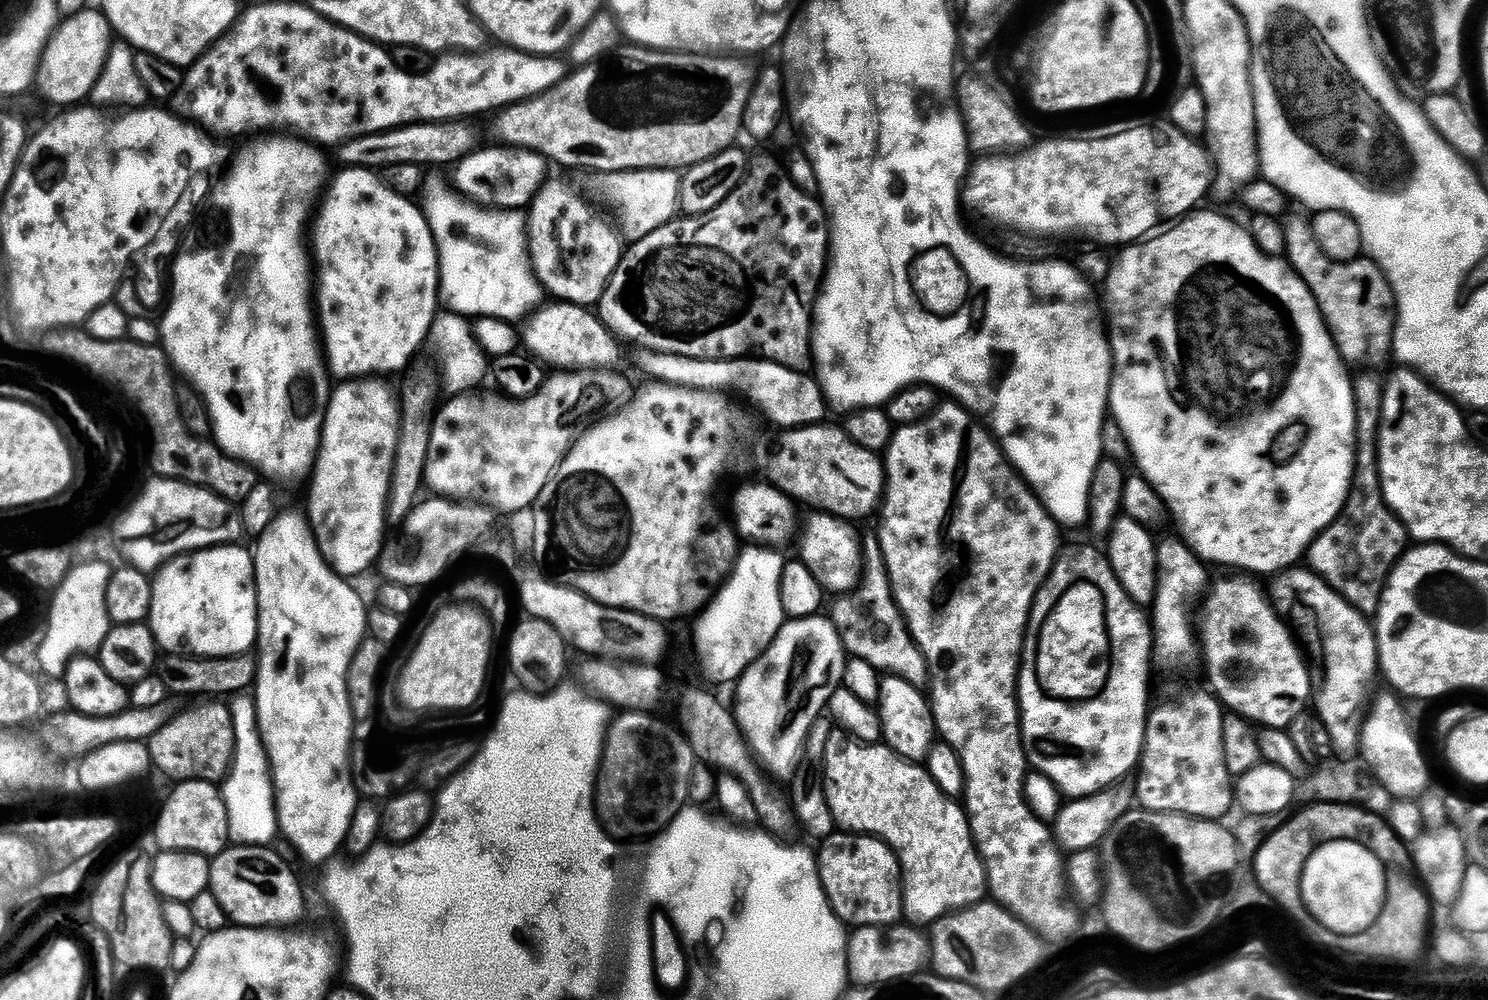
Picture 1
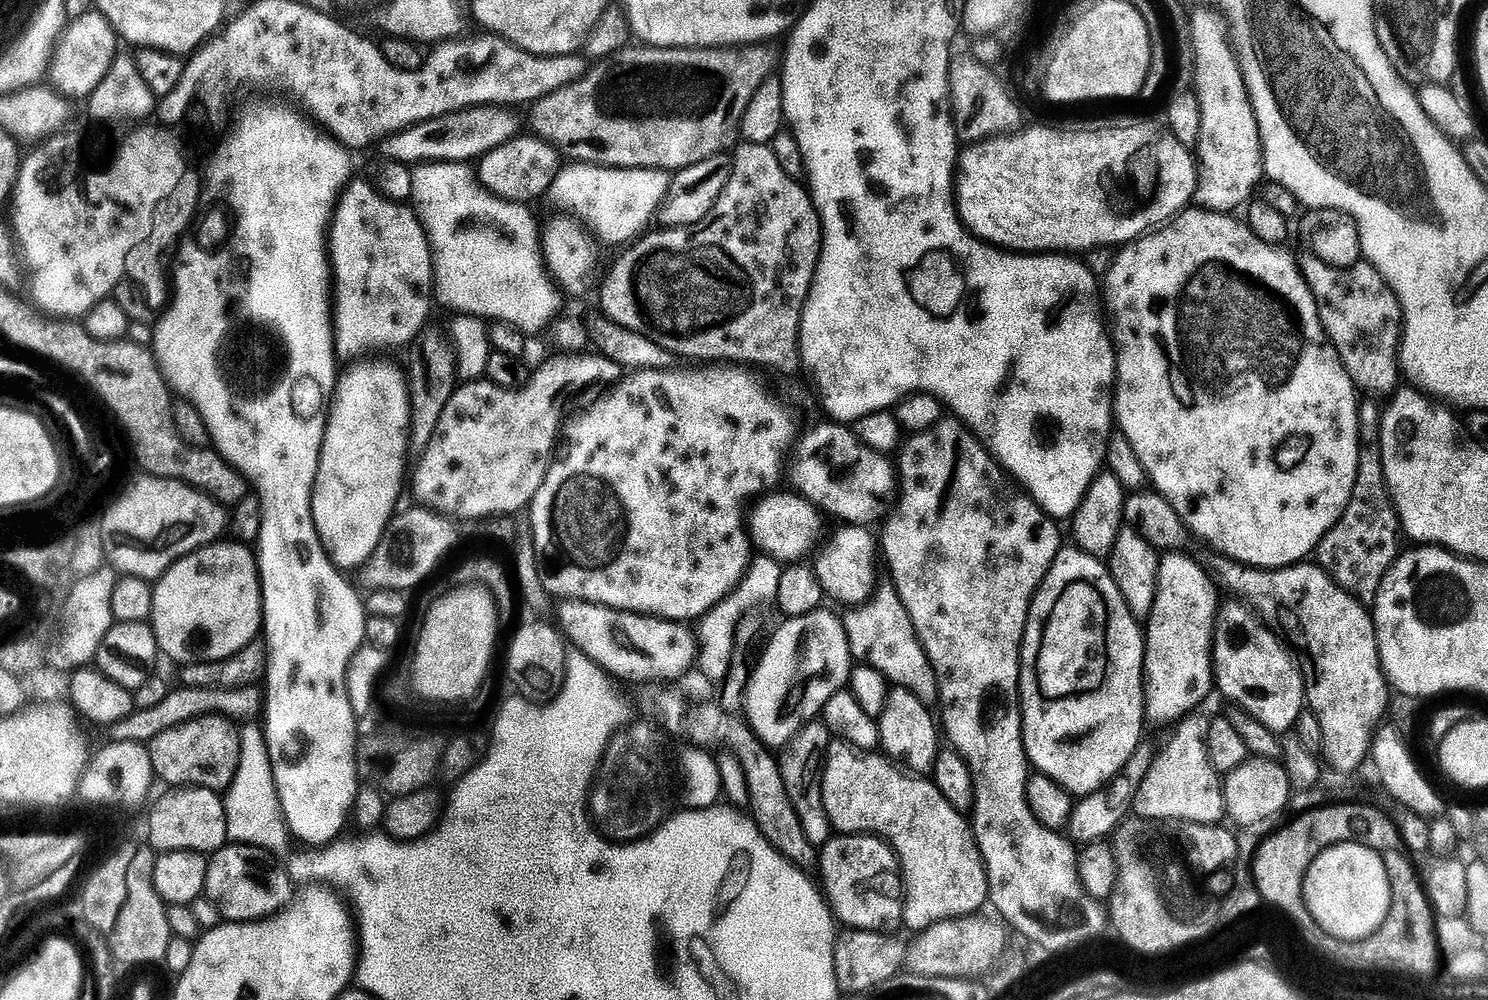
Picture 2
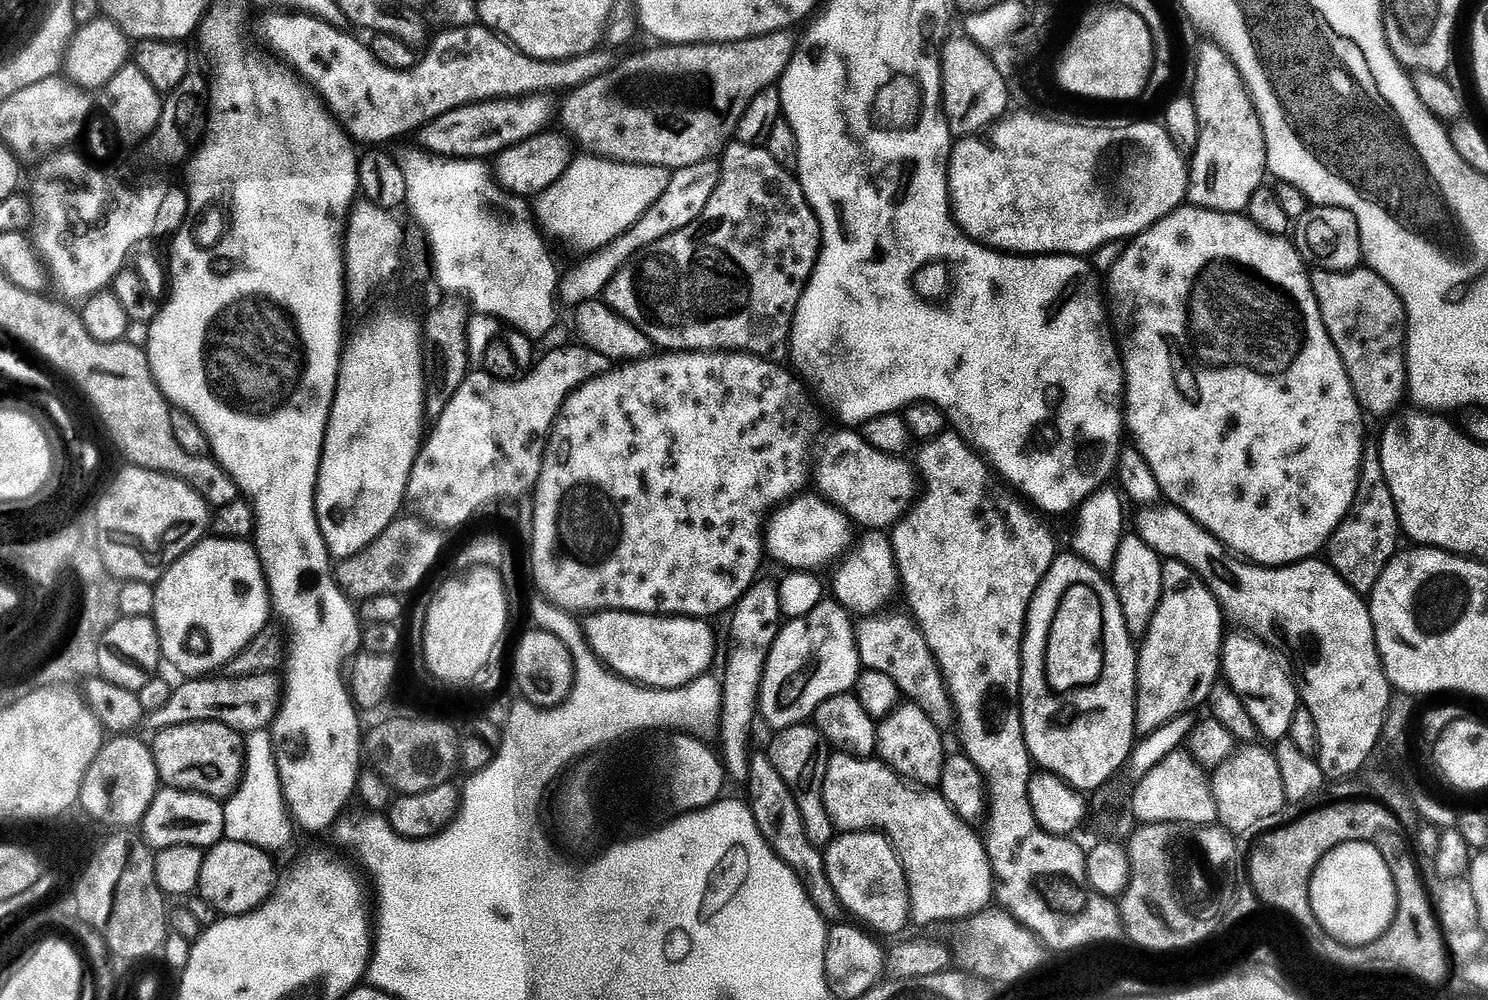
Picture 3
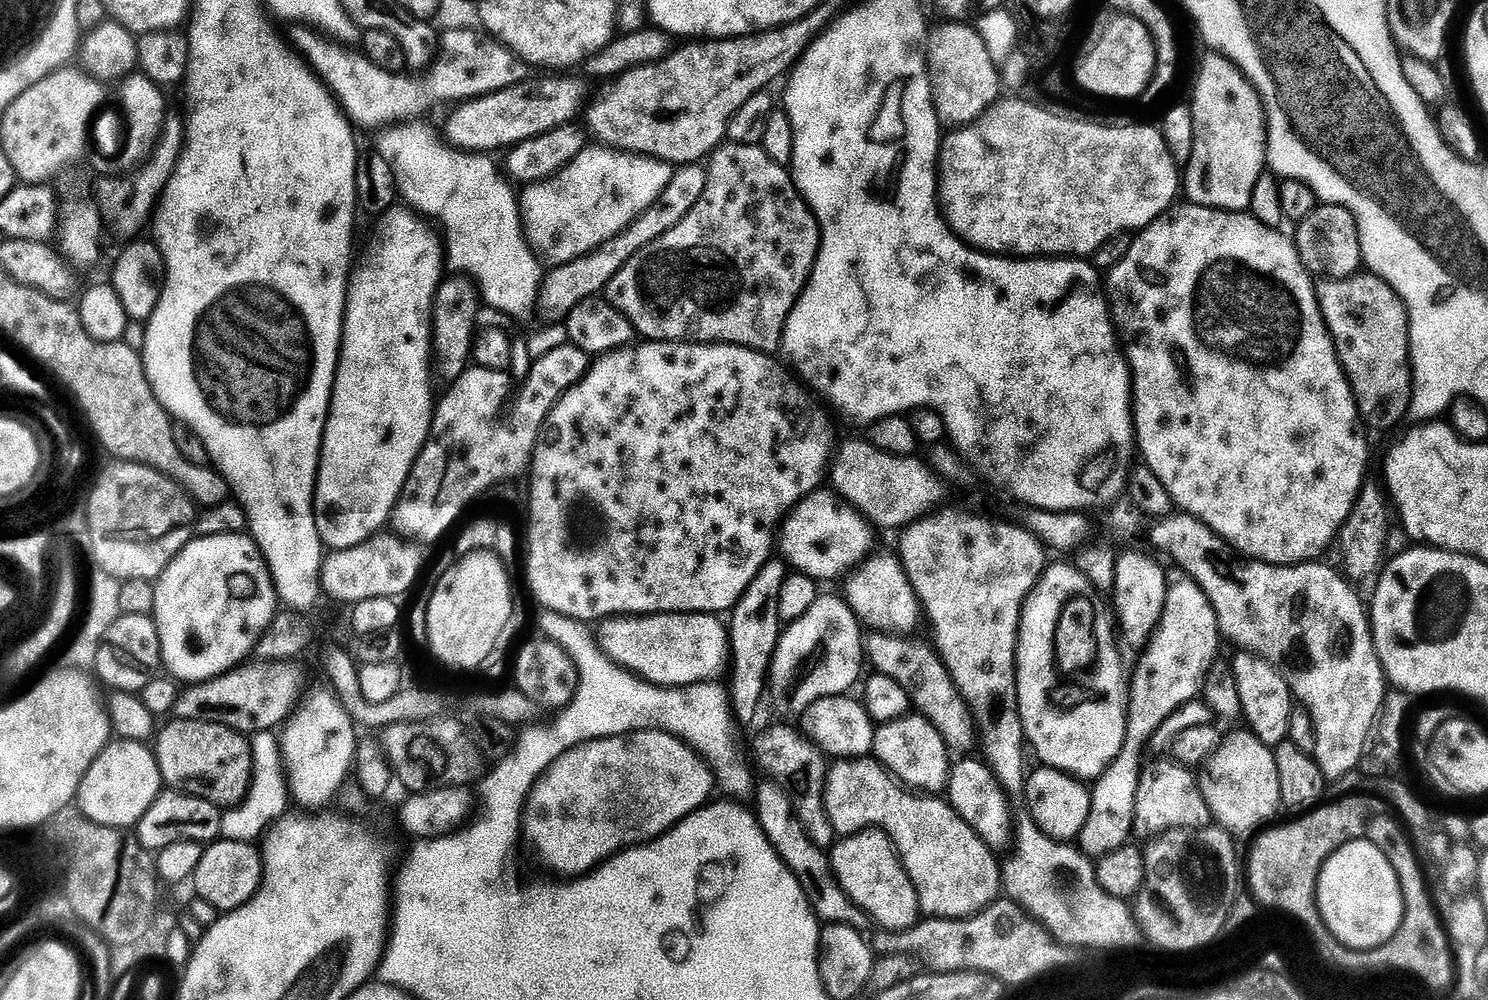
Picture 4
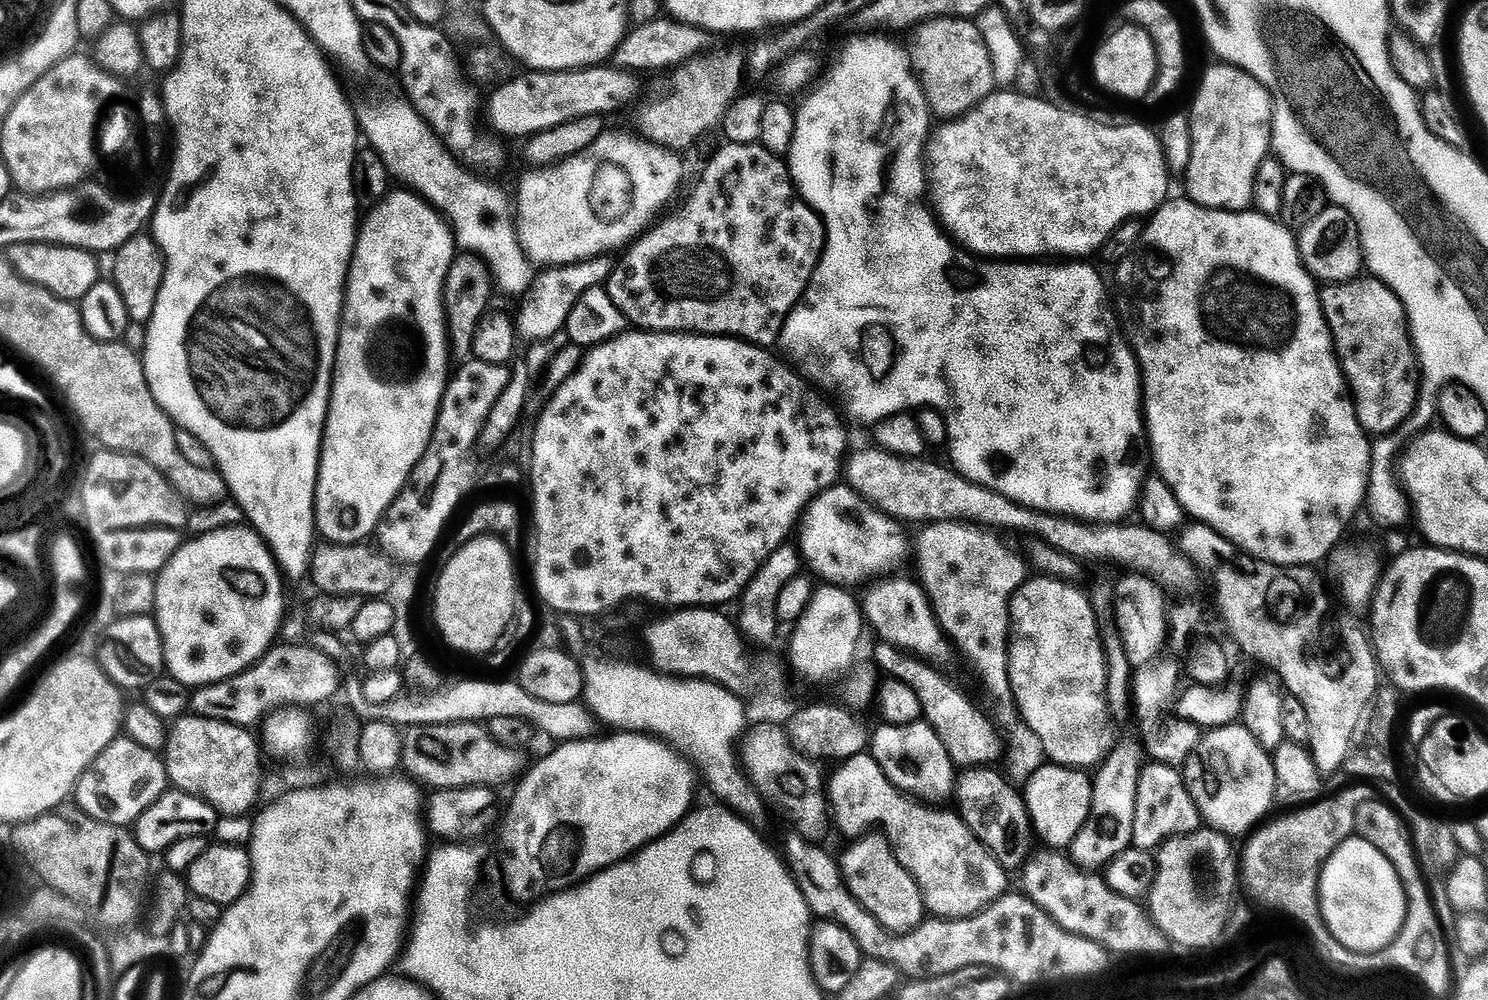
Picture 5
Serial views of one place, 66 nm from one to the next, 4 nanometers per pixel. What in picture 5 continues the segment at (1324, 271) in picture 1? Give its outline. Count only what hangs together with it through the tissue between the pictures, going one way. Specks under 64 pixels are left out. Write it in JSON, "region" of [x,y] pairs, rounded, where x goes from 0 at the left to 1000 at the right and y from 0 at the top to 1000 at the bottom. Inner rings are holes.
{"region":[[[912,278],[906,280],[904,284],[893,284],[887,288],[887,305],[890,311],[890,317],[892,323],[892,329],[895,335],[895,344],[898,347],[898,359],[901,362],[901,369],[903,372],[905,391],[909,397],[909,403],[911,406],[911,417],[917,432],[923,437],[930,437],[937,433],[938,429],[943,425],[948,418],[950,411],[952,410],[952,403],[954,396],[956,387],[956,372],[950,372],[950,390],[946,384],[946,360],[941,360],[938,372],[937,368],[930,372],[930,376],[927,376],[927,382],[925,378],[923,382],[923,350],[929,350],[929,342],[933,350],[933,342],[937,340],[938,330],[941,330],[942,318],[946,318],[945,310],[942,306],[942,302],[935,290],[928,281],[924,278]]]}

